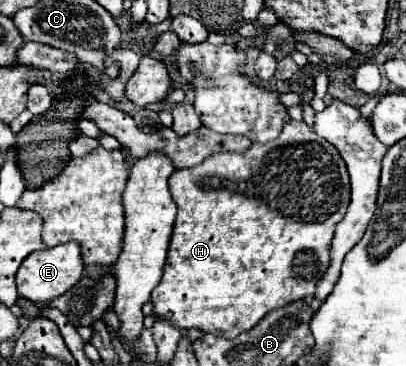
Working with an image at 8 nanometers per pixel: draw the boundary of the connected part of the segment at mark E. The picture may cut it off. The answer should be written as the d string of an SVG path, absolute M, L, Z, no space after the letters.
M70 241L50 249L34 251L28 259L24 259L24 263L16 273L16 285L18 293L24 299L34 303L50 303L52 299L64 295L74 283L78 283L82 279L82 273L84 273L84 263L80 259L80 245Z

